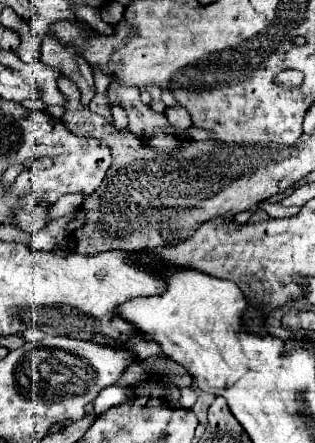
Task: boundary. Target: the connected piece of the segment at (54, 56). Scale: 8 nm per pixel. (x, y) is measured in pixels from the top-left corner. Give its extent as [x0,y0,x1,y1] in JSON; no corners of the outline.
[40,36,94,106]

